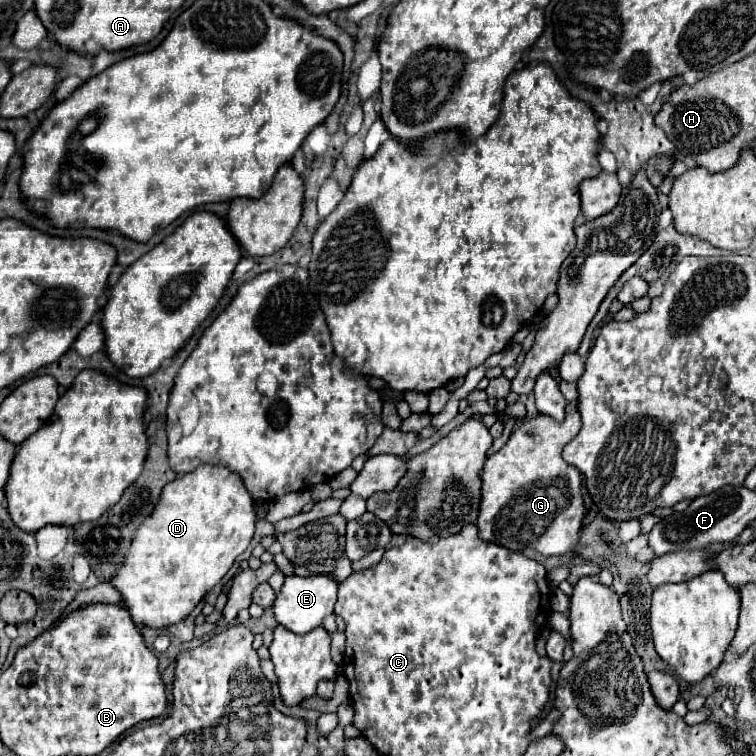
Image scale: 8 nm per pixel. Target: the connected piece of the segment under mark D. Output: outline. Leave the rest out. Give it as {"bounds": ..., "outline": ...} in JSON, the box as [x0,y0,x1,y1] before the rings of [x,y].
{"bounds":[112,463,256,627],"outline":[[[202,463],[192,473],[170,481],[160,495],[158,505],[134,533],[134,543],[124,565],[114,575],[112,585],[122,593],[124,607],[132,613],[134,623],[148,627],[168,627],[182,621],[202,601],[202,597],[228,573],[238,555],[242,555],[256,531],[254,499],[244,481],[224,465]]]}

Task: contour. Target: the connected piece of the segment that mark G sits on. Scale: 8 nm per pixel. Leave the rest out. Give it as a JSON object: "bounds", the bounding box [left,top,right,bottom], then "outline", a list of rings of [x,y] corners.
{"bounds":[478,401,586,555],"outline":[[[572,401],[566,405],[564,423],[556,423],[546,415],[526,421],[512,433],[498,453],[486,459],[478,515],[478,531],[482,539],[512,551],[532,547],[544,555],[562,555],[576,547],[586,515],[582,475],[574,465],[562,459],[562,449],[578,431],[580,413]]]}

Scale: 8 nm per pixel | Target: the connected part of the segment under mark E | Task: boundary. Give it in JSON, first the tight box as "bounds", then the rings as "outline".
{"bounds":[272,575,338,635],"outline":[[[290,575],[286,577],[282,591],[276,595],[276,601],[272,605],[276,621],[280,625],[284,625],[286,629],[304,635],[308,631],[312,631],[314,627],[322,625],[324,617],[330,615],[334,611],[334,603],[336,603],[336,593],[338,593],[338,583],[332,575],[308,575],[308,577],[298,577],[298,575]]]}

